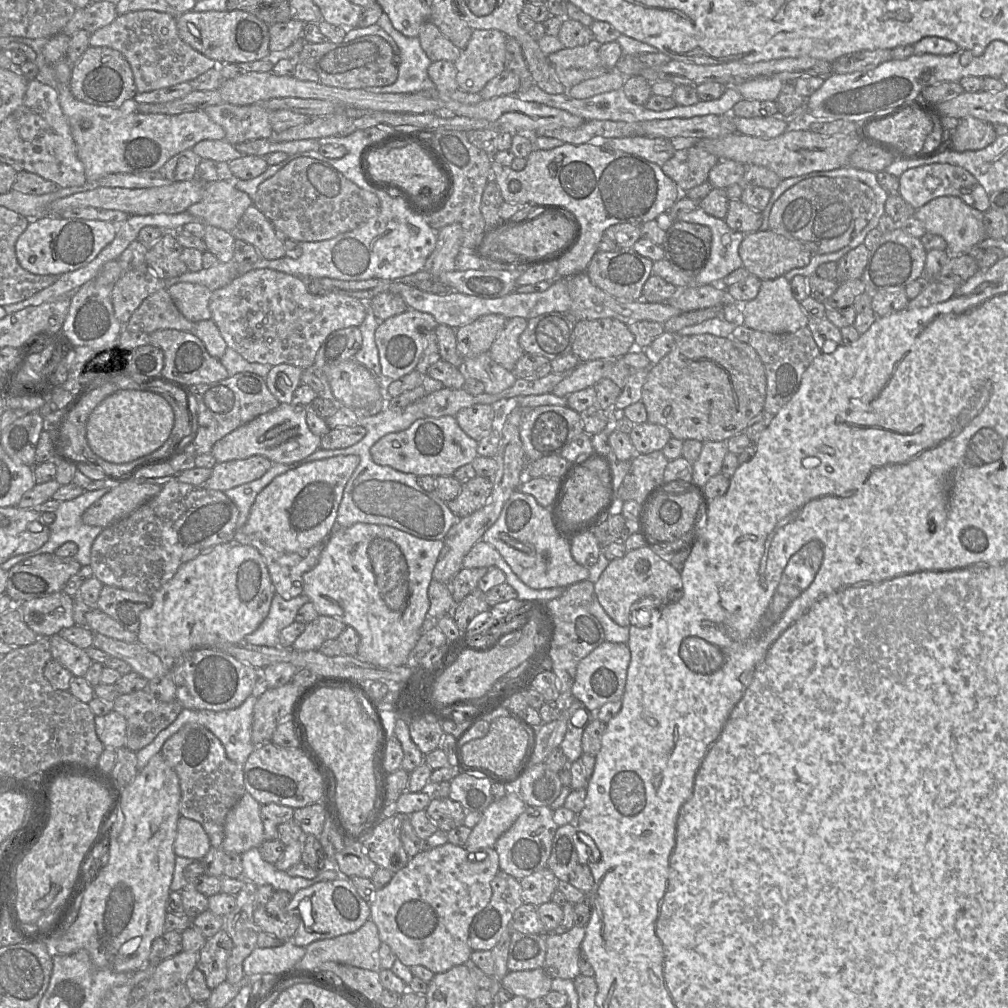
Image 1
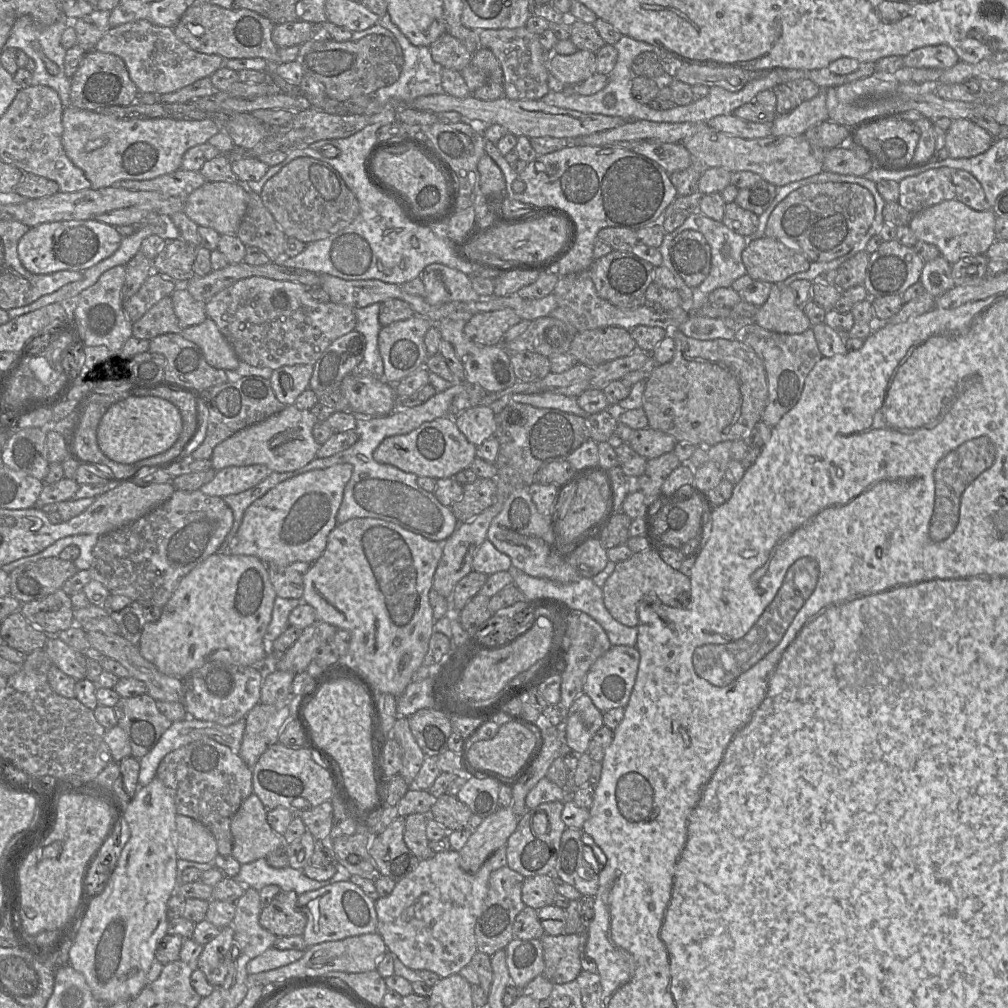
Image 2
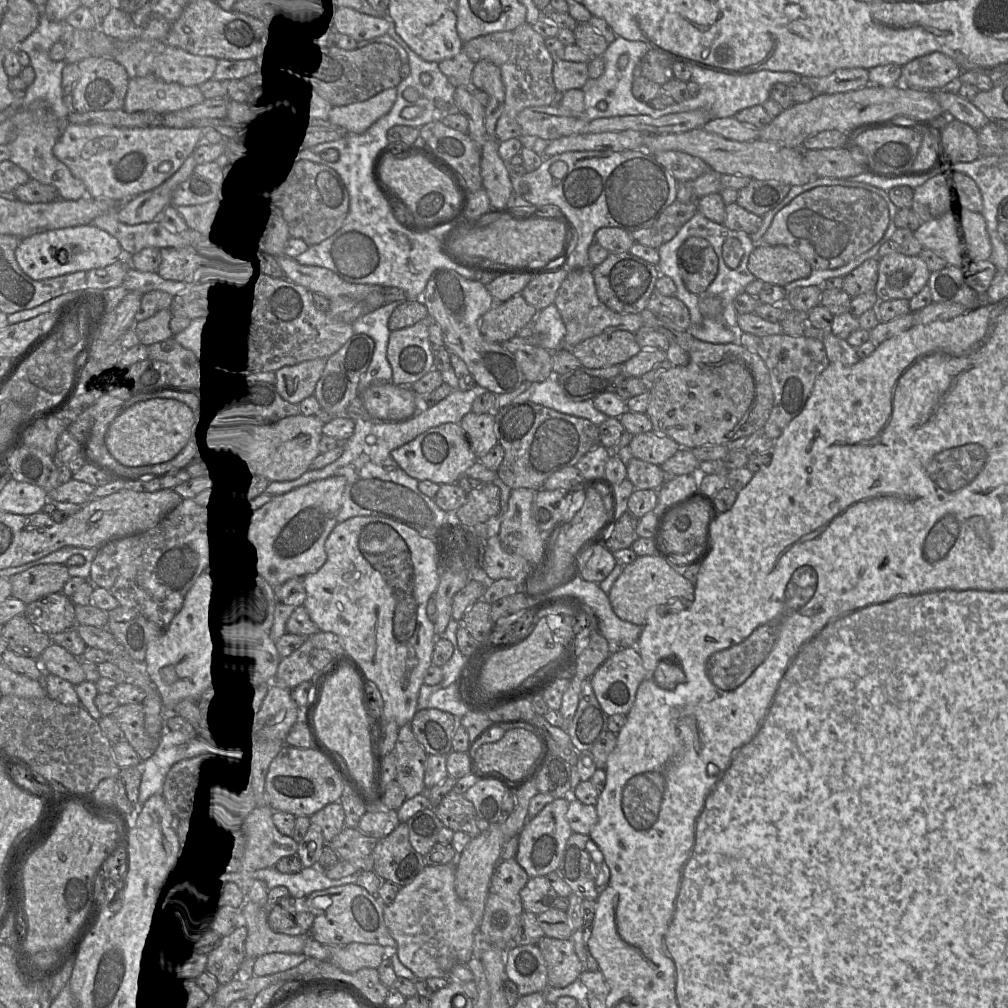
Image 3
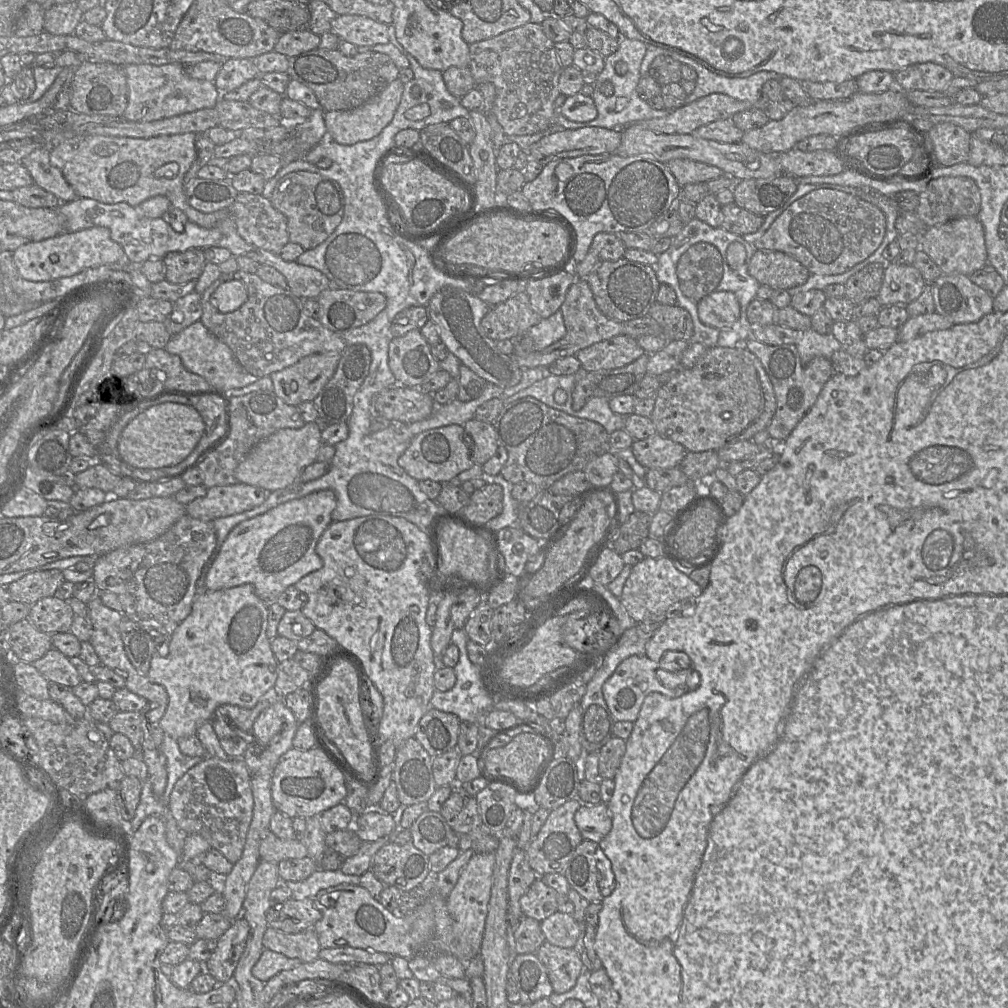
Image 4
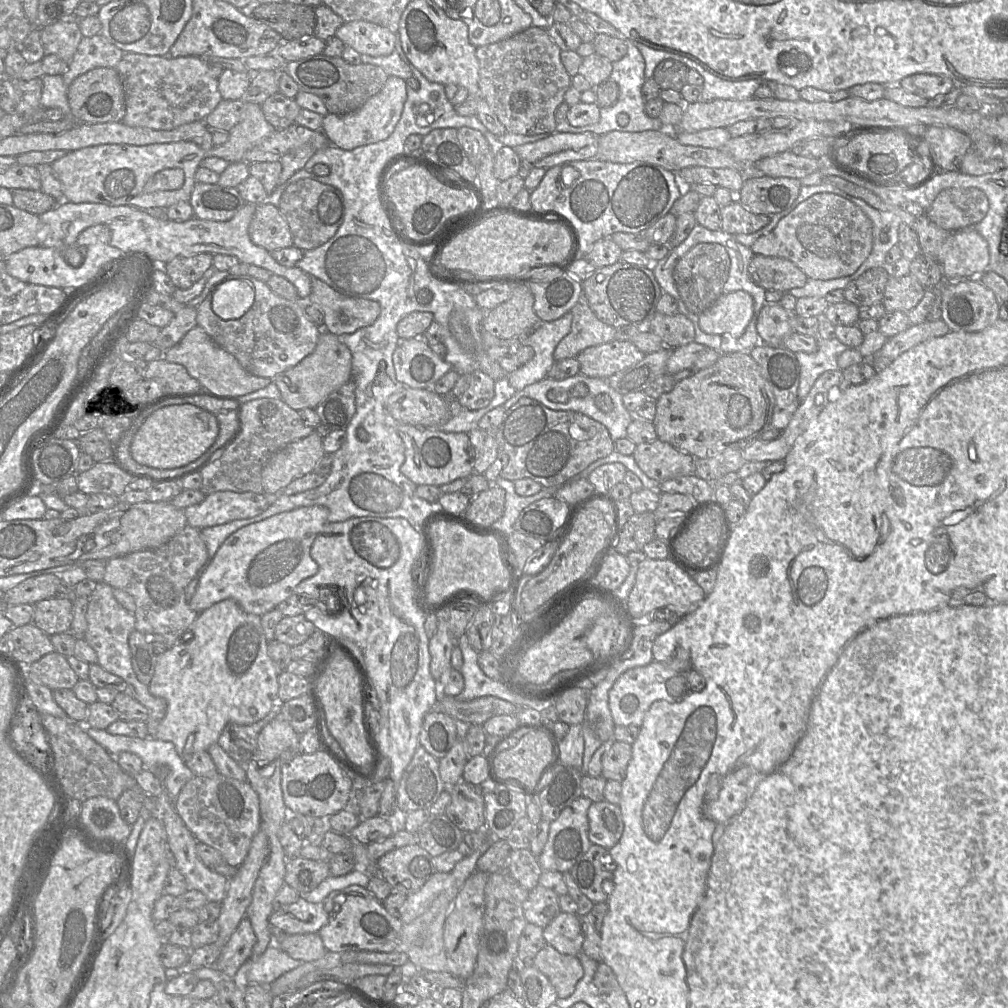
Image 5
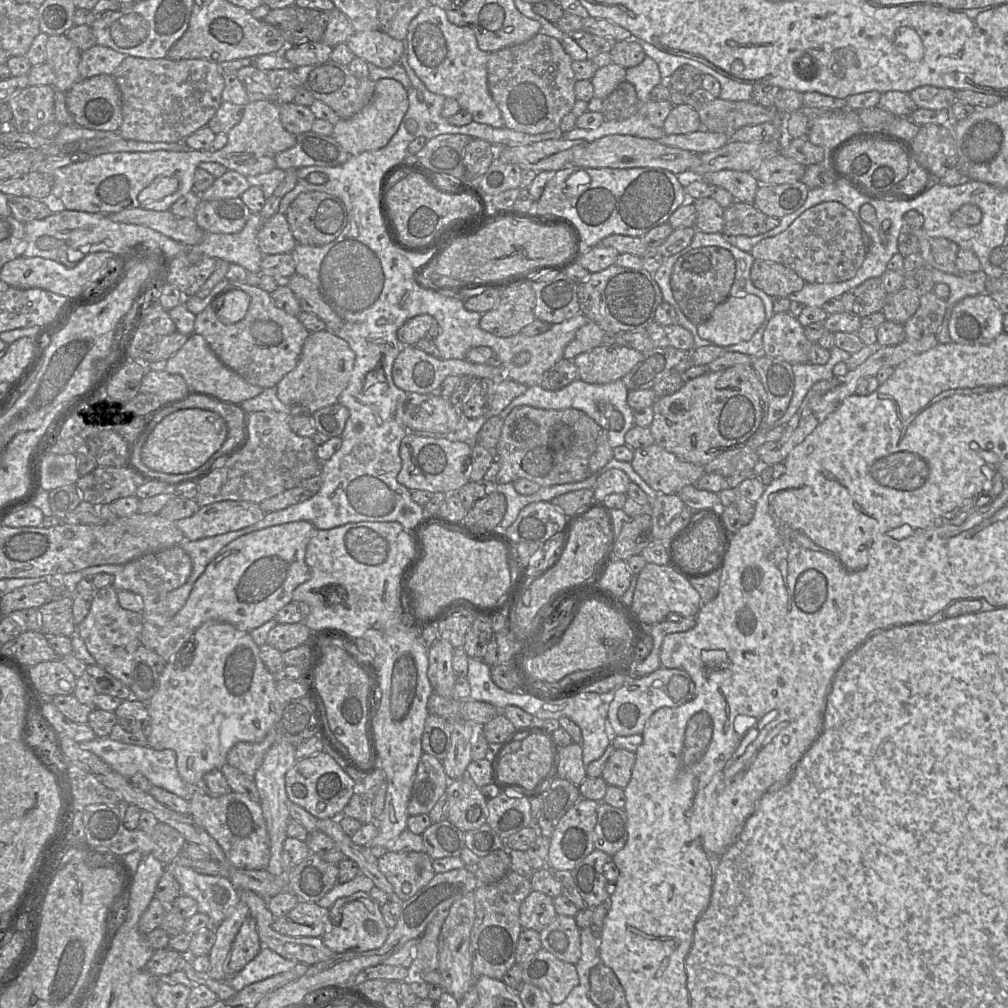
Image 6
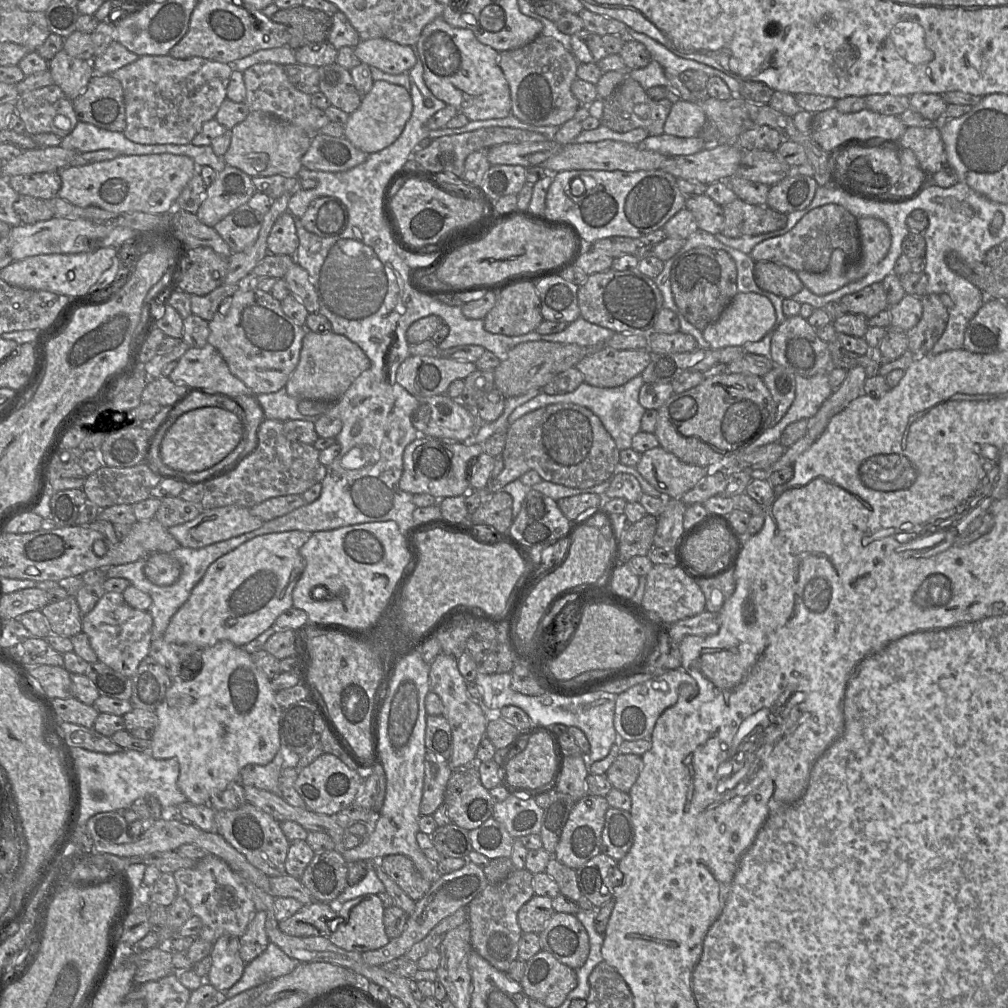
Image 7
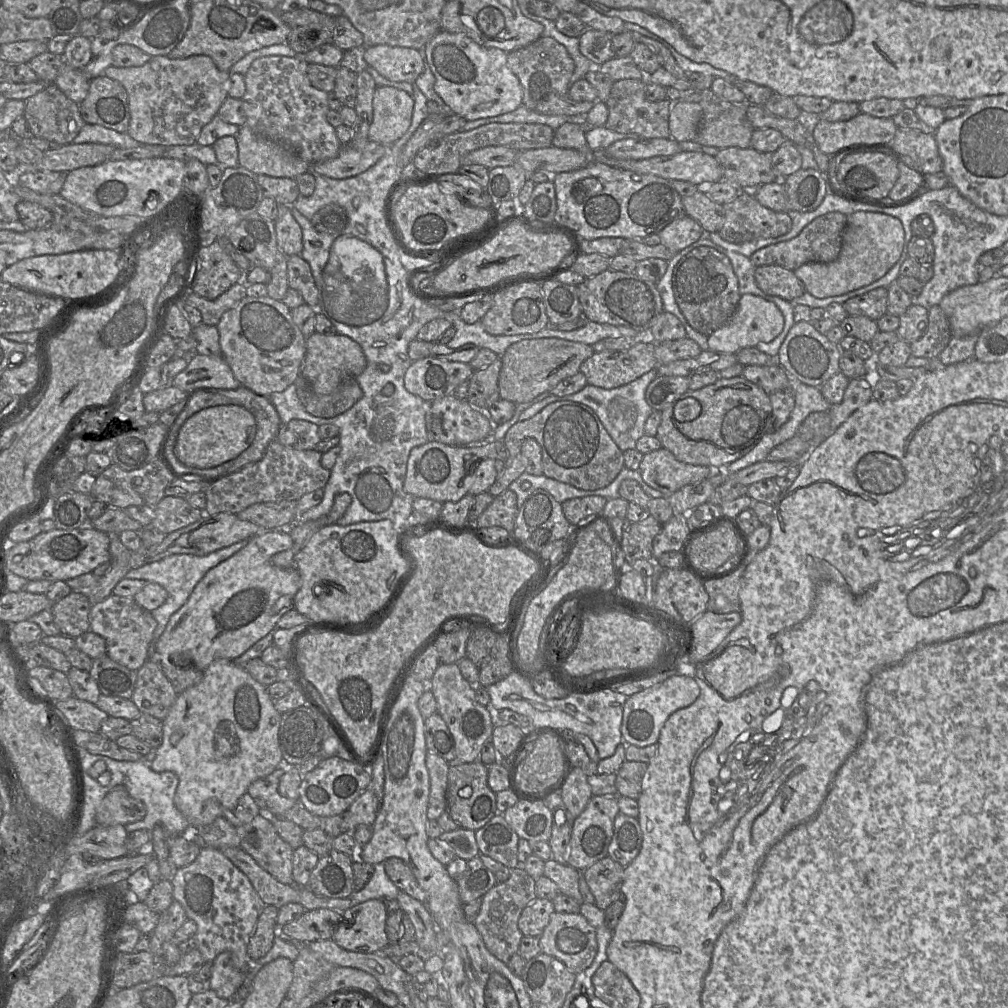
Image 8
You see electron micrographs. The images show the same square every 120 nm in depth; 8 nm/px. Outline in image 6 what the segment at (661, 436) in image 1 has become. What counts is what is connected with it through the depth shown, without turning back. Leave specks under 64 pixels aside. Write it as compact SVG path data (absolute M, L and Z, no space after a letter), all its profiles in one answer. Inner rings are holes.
M656 443L634 450L630 463L659 494L678 494L685 486L694 485L706 474L704 466L682 461Z

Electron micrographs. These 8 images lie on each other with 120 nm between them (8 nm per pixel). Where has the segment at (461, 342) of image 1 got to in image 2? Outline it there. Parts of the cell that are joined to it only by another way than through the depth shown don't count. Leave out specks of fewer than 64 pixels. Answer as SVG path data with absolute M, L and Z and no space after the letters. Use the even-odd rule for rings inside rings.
M511 308L482 312L466 323L464 333L470 341L479 345L501 345L505 333L521 320Z

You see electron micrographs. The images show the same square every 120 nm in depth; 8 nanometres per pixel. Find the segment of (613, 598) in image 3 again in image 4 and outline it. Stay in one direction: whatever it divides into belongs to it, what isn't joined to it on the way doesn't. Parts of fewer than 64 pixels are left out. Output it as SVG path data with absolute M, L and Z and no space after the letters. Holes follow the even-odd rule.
M645 557L632 566L619 600L636 623L666 620L667 611L675 604L687 598L698 598L703 589L689 576L677 570L667 558Z

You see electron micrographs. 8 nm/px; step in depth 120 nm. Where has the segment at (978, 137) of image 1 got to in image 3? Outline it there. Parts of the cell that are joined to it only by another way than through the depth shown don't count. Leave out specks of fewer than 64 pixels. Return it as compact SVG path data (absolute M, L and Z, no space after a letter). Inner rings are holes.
M950 118L940 136L946 163L972 162L980 157L978 131L970 125Z

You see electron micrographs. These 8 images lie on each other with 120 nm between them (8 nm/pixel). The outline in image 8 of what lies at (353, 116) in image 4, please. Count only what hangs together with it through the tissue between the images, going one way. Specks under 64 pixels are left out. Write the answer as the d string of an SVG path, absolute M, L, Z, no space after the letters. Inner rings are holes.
M377 86L373 95L373 119L368 131L369 141L392 145L408 130L413 108L414 100L404 90Z

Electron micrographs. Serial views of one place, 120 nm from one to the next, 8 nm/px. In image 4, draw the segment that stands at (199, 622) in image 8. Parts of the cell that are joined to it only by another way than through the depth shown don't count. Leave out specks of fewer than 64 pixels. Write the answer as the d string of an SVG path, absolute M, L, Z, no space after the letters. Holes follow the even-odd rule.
M321 490L240 522L229 532L220 547L206 575L205 588L216 591L250 584L264 602L275 602L289 586L323 567L323 561L316 552L316 544L333 522L332 512L336 504L334 491Z

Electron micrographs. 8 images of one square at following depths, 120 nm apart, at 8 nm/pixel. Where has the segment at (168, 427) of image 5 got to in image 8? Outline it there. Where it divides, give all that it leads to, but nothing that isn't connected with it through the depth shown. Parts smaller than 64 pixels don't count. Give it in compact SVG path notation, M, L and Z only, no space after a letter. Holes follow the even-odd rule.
M217 405L204 408L190 416L179 429L174 454L185 466L193 469L210 469L227 464L253 442L256 422L246 408L236 405Z

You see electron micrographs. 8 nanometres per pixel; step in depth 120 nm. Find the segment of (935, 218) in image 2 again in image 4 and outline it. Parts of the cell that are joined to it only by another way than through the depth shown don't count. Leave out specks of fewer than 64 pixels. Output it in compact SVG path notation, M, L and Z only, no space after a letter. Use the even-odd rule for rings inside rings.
M963 217L928 227L919 235L919 249L924 251L943 274L971 275L988 263L985 231L978 217Z

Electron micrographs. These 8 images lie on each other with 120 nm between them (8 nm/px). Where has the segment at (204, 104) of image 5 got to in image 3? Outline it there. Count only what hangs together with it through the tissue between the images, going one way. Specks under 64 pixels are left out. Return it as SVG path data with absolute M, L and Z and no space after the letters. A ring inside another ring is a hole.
M154 76L136 77L129 81L124 110L166 114L201 104L205 100L197 86L167 83Z

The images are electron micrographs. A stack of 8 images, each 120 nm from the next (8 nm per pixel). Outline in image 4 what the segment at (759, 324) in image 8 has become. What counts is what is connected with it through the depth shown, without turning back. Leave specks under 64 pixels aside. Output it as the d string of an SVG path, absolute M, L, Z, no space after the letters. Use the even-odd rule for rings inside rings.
M714 291L697 303L700 321L722 329L732 326L740 315L740 305L734 293Z

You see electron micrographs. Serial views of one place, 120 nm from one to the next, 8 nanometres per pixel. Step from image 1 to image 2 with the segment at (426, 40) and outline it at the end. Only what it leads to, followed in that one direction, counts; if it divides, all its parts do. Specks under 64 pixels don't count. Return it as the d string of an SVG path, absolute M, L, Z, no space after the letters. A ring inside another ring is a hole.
M447 32L434 41L429 49L436 63L459 72L471 63L473 55L457 38Z

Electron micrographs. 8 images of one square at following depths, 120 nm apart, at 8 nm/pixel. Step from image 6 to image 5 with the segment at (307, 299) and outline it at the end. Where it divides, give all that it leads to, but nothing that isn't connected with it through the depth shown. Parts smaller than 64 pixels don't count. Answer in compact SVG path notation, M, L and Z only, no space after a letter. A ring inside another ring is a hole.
M313 276L308 301L322 311L323 328L336 336L370 326L381 313L377 301L343 296Z

